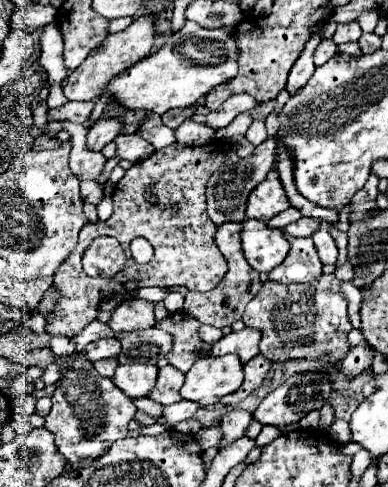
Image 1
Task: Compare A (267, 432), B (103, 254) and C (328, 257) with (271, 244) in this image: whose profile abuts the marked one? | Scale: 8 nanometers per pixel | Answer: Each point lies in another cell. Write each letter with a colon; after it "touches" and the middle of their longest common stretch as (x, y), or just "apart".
A: apart
B: apart
C: apart

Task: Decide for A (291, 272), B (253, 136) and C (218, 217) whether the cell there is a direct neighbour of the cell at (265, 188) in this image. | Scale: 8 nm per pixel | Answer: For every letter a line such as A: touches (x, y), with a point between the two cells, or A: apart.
A: apart
B: apart
C: touches (253, 189)

